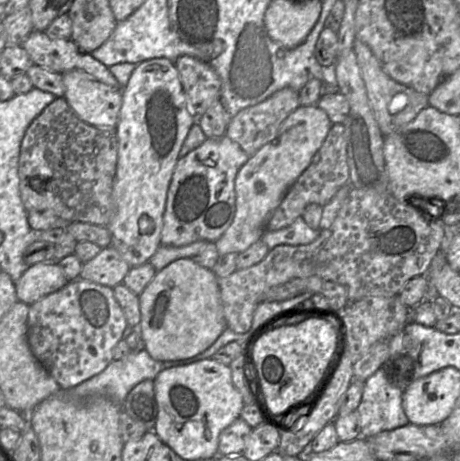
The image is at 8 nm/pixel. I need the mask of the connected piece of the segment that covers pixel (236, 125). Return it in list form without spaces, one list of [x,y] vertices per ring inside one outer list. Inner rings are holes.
[[[289,87],[283,88],[264,101],[246,107],[230,118],[225,135],[238,143],[248,156],[252,156],[265,144],[275,139],[281,124],[299,106],[299,92]]]

